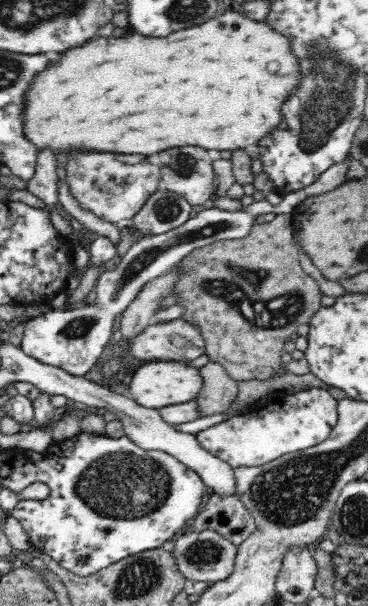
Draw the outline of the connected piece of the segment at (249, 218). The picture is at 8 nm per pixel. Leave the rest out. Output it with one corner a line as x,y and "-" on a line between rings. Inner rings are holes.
348,156
344,162
330,166
321,177
311,185
287,194
278,206
272,206
265,200
254,201
252,204
236,212
228,212
216,207
203,209
196,217
189,218
183,225
177,226
168,232
154,235
144,235
144,238
132,244
115,270
104,272
95,288
94,304
84,308
51,309
38,318
30,319
24,327
24,335
20,348
26,355
30,355
44,364
63,368
64,371
75,376
82,376
98,363
113,343
112,334
116,330
118,318
134,302
136,295
148,284
150,280
176,267
182,259
189,256
194,250
208,246
222,240
240,240
246,238
251,226
255,225
258,216
268,212
286,214
294,212
303,200
328,191
348,182
346,173
352,158

